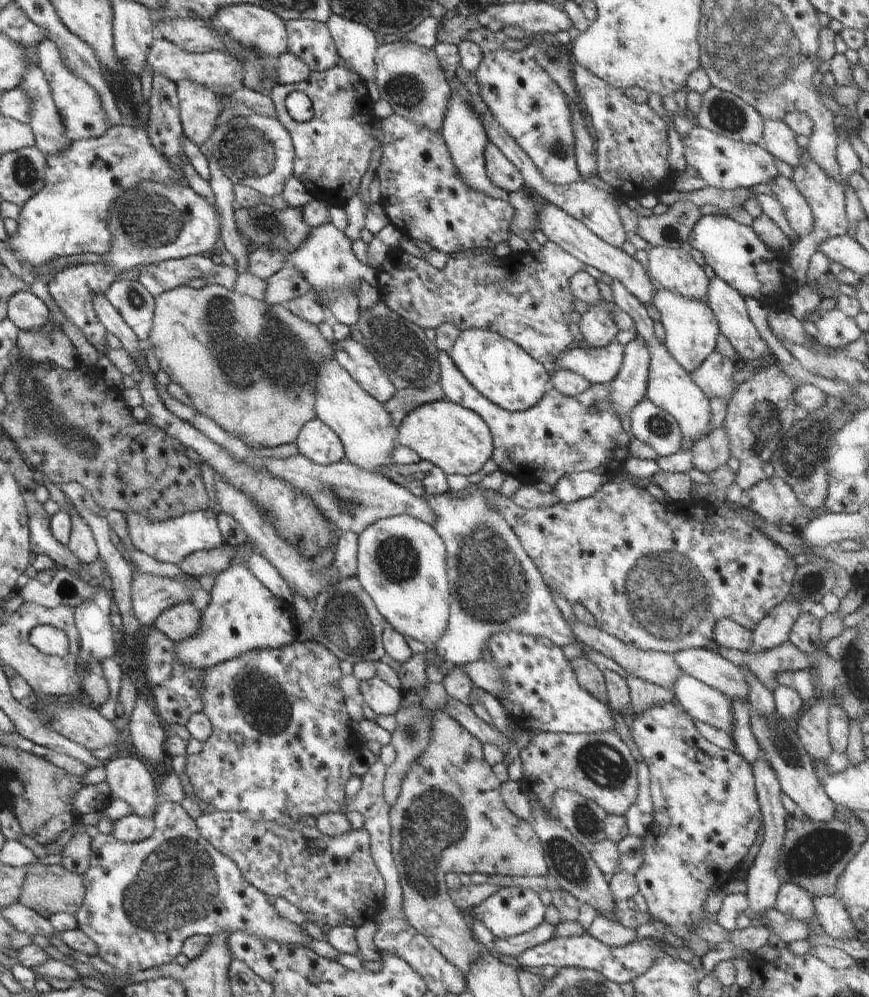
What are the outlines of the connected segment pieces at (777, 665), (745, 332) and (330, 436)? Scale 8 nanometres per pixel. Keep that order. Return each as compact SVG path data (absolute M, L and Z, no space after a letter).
M789 640L771 649L758 652L742 652L720 645L717 645L713 651L736 666L752 671L771 693L779 685L775 679L776 673L805 671L812 666L810 656L800 652Z
M715 277L709 282L707 297L708 306L716 315L720 332L730 340L735 352L738 352L746 362L776 364L776 358L773 356L771 348L760 336L757 326L750 320L745 300L742 299L742 295L735 288L732 288L721 278Z
M318 418L300 429L295 444L301 455L319 465L334 464L345 458L345 448L338 435Z

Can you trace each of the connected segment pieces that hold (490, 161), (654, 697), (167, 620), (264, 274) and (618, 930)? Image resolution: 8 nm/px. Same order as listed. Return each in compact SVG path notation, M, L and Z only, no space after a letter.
M490 142L485 148L485 171L494 186L508 193L525 188L521 172L497 146Z
M627 673L627 685L629 686L633 714L639 715L647 711L651 706L672 703L675 694L668 689L644 682L633 674Z
M192 602L180 603L161 612L152 626L175 643L186 637L193 637L200 621L201 611Z
M252 247L249 256L249 272L267 281L274 276L286 263L289 256L296 250L291 249L266 249Z
M600 915L594 919L587 930L590 936L612 948L620 948L633 943L637 939L637 932L637 929L623 927L620 923L610 921Z

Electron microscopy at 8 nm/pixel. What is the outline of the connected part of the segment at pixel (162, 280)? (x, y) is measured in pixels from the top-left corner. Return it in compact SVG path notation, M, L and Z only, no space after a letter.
M190 255L183 259L168 259L146 265L142 269L140 280L156 298L163 292L188 286L192 278L206 280L208 285L218 285L234 291L239 272L226 263L215 264L209 255Z

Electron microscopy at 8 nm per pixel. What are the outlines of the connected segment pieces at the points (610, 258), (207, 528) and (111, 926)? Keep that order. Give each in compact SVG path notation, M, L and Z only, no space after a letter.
M541 199L539 204L538 224L539 230L548 237L549 241L558 244L559 247L562 247L568 254L571 254L580 262L594 266L594 268L600 270L602 274L608 274L612 280L620 282L620 284L643 305L652 304L655 288L653 287L649 272L644 269L636 259L626 254L621 248L616 248L604 242L593 232L590 232L582 222L566 214L564 209L558 208L550 202L546 202L544 199Z
M208 509L186 513L178 518L165 521L145 519L138 513L129 511L124 513L128 520L128 532L132 537L132 544L136 550L145 552L158 562L173 562L178 564L185 556L196 551L219 548L224 544L223 536L219 531L217 516Z
M164 801L156 807L155 829L154 832L146 839L137 843L125 843L116 840L114 836L104 833L99 833L91 840L91 853L88 870L83 874L83 883L85 884L84 902L79 906L79 909L74 915L79 922L79 929L87 934L98 947L98 956L112 965L120 972L136 973L139 970L148 970L154 966L167 965L174 962L176 955L182 953L182 947L186 939L194 935L218 935L219 933L233 933L240 931L254 935L259 939L268 939L279 942L280 944L301 946L310 946L310 935L302 927L301 924L296 924L290 920L284 919L273 904L268 903L267 896L252 886L240 872L240 869L226 855L223 855L217 848L214 848L200 833L193 820L184 810L181 803L173 803Z

